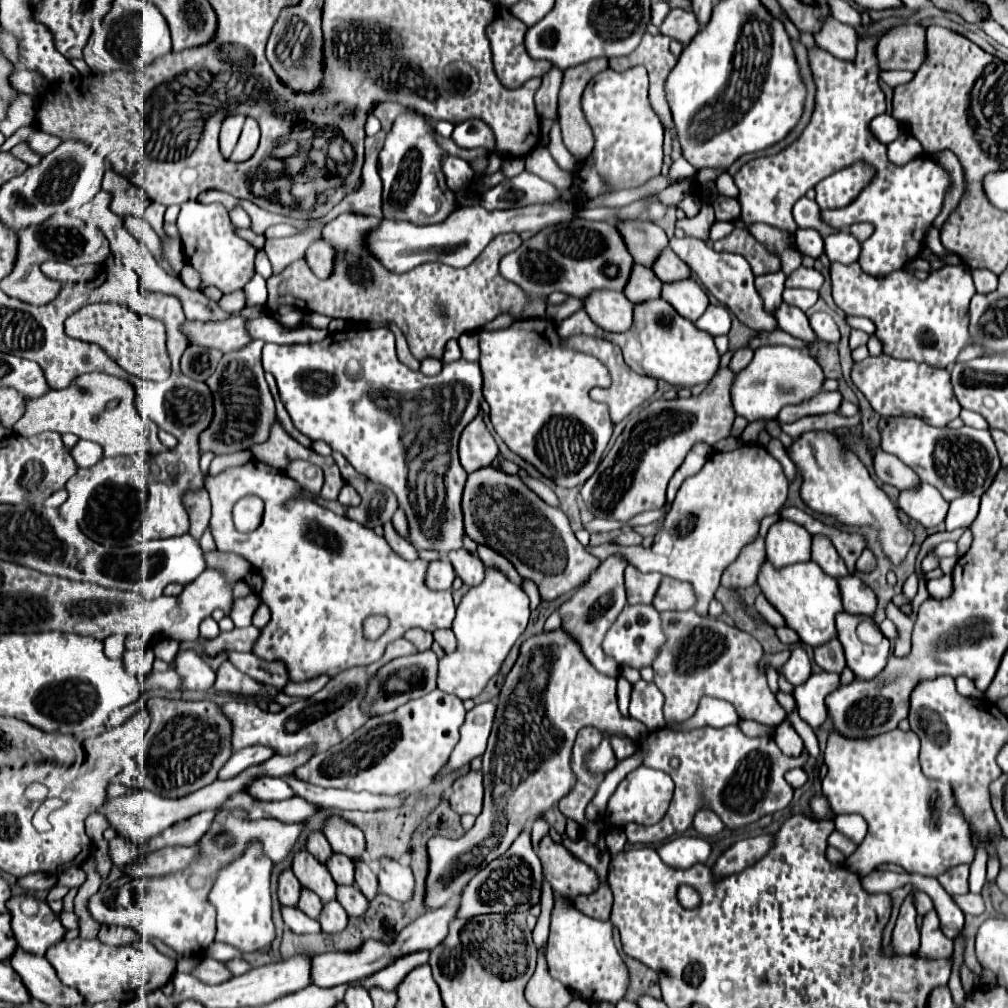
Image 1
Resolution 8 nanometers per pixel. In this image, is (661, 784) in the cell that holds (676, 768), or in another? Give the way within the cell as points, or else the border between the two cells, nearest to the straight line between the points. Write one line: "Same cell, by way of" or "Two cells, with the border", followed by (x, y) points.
Two cells, with the border (656, 824), (661, 822), (669, 811), (669, 806), (674, 797), (675, 785), (668, 773), (643, 766)

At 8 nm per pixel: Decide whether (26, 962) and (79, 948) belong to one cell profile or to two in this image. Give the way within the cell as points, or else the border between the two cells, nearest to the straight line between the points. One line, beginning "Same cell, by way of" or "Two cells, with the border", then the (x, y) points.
Two cells, with the border (45, 956), (54, 966), (60, 981), (66, 987), (76, 990), (85, 1000), (85, 1004)

